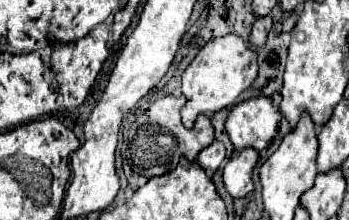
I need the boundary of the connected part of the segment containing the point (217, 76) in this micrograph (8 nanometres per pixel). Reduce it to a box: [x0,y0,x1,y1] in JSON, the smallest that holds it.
[182,35,258,129]

